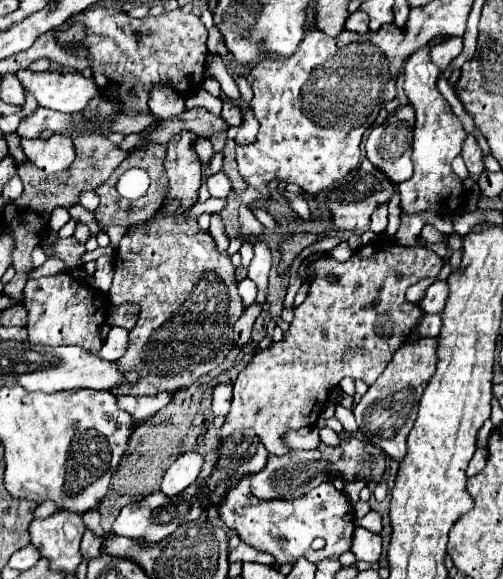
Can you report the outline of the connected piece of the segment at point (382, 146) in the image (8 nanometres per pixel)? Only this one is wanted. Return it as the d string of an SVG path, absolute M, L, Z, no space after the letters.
M405 104L395 110L393 116L389 116L381 126L375 126L365 142L367 158L393 178L395 184L401 184L403 180L409 180L413 174L413 162L411 162L411 148L413 148L413 122L415 122L415 108L413 104Z

